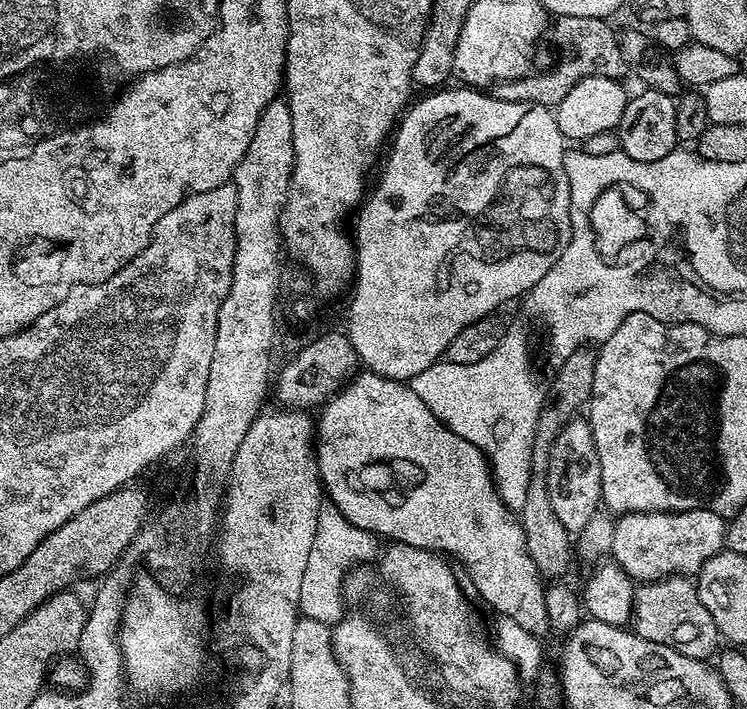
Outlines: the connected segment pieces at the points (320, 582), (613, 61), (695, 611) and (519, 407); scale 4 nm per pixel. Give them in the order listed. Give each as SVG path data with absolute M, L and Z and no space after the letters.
M335 505L321 507L314 543L310 546L309 561L302 574L301 597L299 608L301 615L334 626L344 616L343 596L344 579L356 562L364 561L369 555L379 553L379 539L372 532L354 527Z
M555 17L550 28L550 37L560 51L556 65L549 72L540 72L521 76L518 80L505 80L491 85L491 95L502 102L522 102L523 104L541 104L555 109L557 104L570 94L570 86L582 82L582 78L605 76L611 80L623 77L626 65L620 49L620 37L617 29L612 29L607 19Z
M673 574L662 580L641 583L636 589L632 615L634 631L638 635L650 642L672 647L678 654L707 661L708 655L717 651L718 633L714 618L710 618L710 610L702 606L702 598L698 598L696 585L687 575Z
M505 331L502 342L486 358L478 362L463 364L441 358L426 366L422 374L410 381L414 394L426 402L426 410L442 421L458 438L481 448L488 457L492 478L496 482L496 493L506 507L519 514L526 502L526 490L530 487L530 454L534 442L534 430L538 426L538 414L544 405L545 389L532 377L532 356L528 353L528 340L520 332Z

